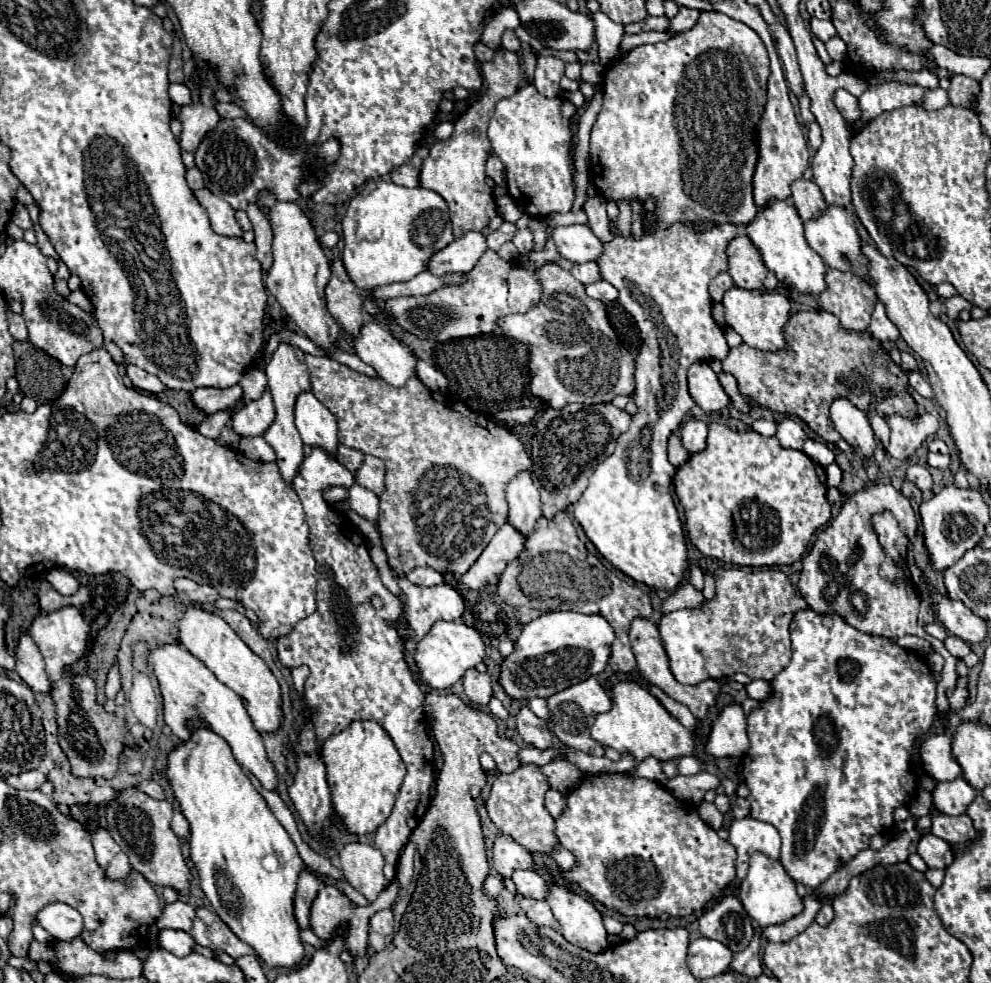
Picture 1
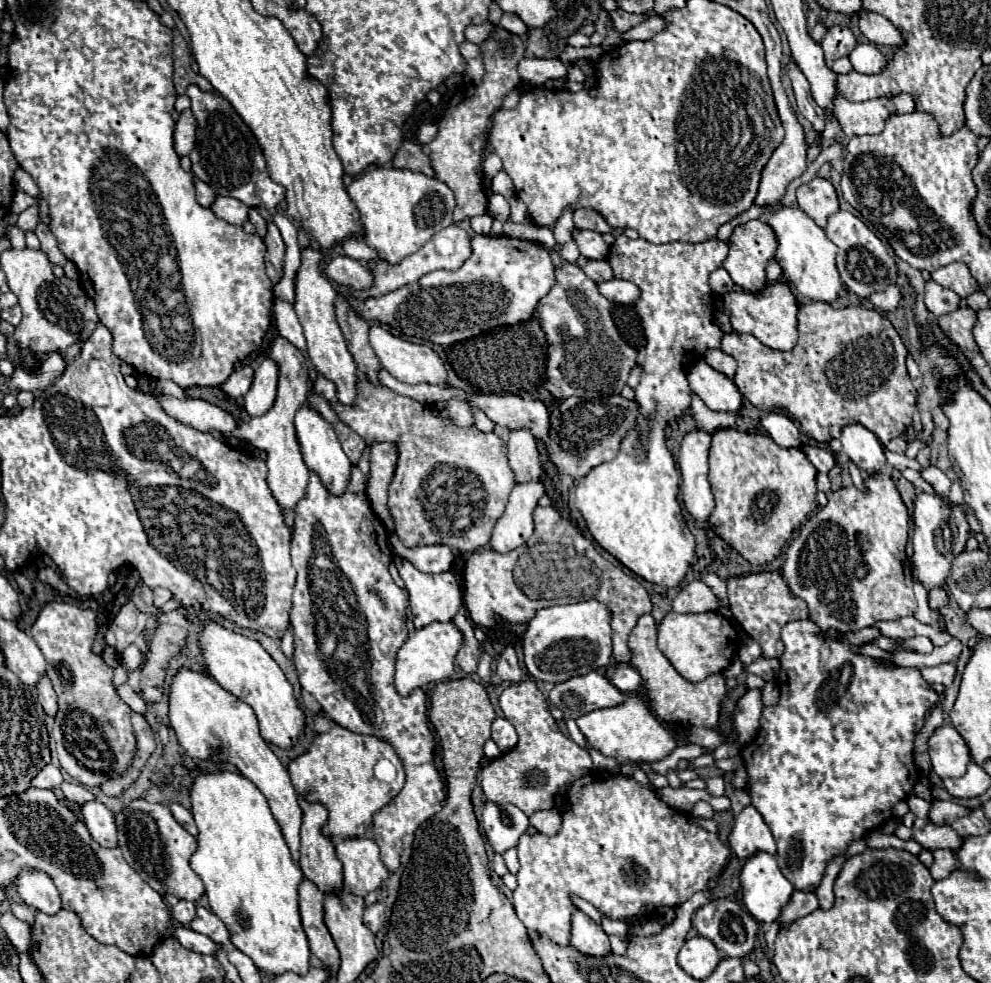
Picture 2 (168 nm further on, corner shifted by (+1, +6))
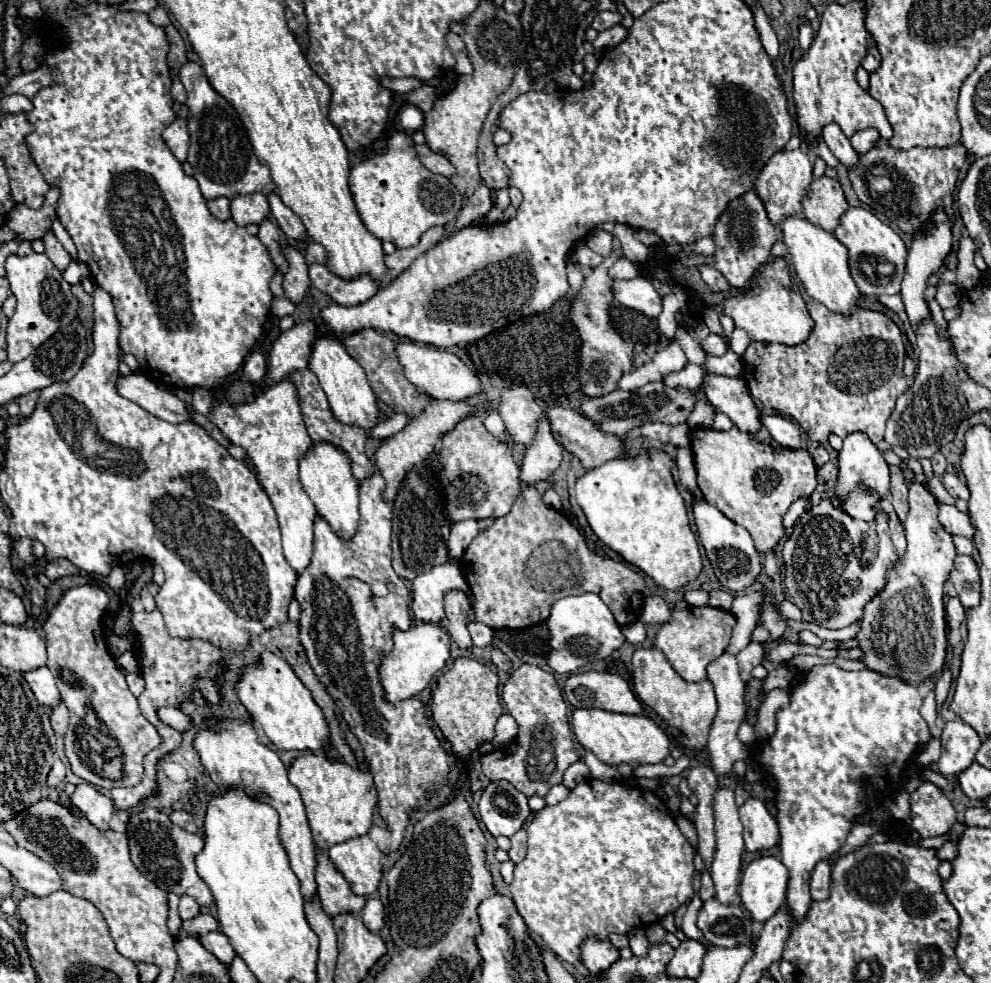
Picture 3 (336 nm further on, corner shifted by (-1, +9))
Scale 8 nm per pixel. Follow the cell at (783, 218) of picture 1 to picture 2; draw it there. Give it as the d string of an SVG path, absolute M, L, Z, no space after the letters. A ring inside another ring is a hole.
M787 206L787 208L773 212L765 220L765 224L771 226L771 230L777 236L775 262L783 268L783 278L809 300L833 302L841 294L843 284L841 284L841 278L839 278L839 272L835 266L837 246L825 236L823 228L819 228L797 206Z

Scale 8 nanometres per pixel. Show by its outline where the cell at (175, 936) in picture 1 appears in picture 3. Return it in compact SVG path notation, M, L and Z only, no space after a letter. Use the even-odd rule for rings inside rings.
M211 931L211 933L207 933L207 935L201 935L199 937L199 943L207 949L207 951L211 951L221 963L225 963L225 965L229 965L231 961L233 961L233 957L235 957L235 949L231 947L231 943L229 943L229 939L221 933L221 931Z

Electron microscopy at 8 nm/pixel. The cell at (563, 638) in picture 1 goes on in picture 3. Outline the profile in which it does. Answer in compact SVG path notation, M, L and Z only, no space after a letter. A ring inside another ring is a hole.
M595 593L569 595L559 599L551 607L547 627L551 631L549 641L551 651L547 655L547 663L557 673L573 673L575 669L587 665L589 661L605 659L625 643L619 623L615 621L609 607Z

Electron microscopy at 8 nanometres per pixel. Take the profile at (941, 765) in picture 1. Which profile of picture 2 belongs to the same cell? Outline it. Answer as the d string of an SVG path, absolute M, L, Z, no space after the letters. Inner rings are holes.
M949 724L939 726L929 738L929 758L935 774L941 778L963 776L971 762L965 740Z

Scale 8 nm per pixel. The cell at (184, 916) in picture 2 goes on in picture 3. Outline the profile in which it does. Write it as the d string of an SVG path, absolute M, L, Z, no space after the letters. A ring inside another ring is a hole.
M183 895L183 897L179 899L179 917L181 917L181 919L193 919L193 917L199 915L199 913L201 913L201 907L197 905L197 901L195 901L193 897Z

